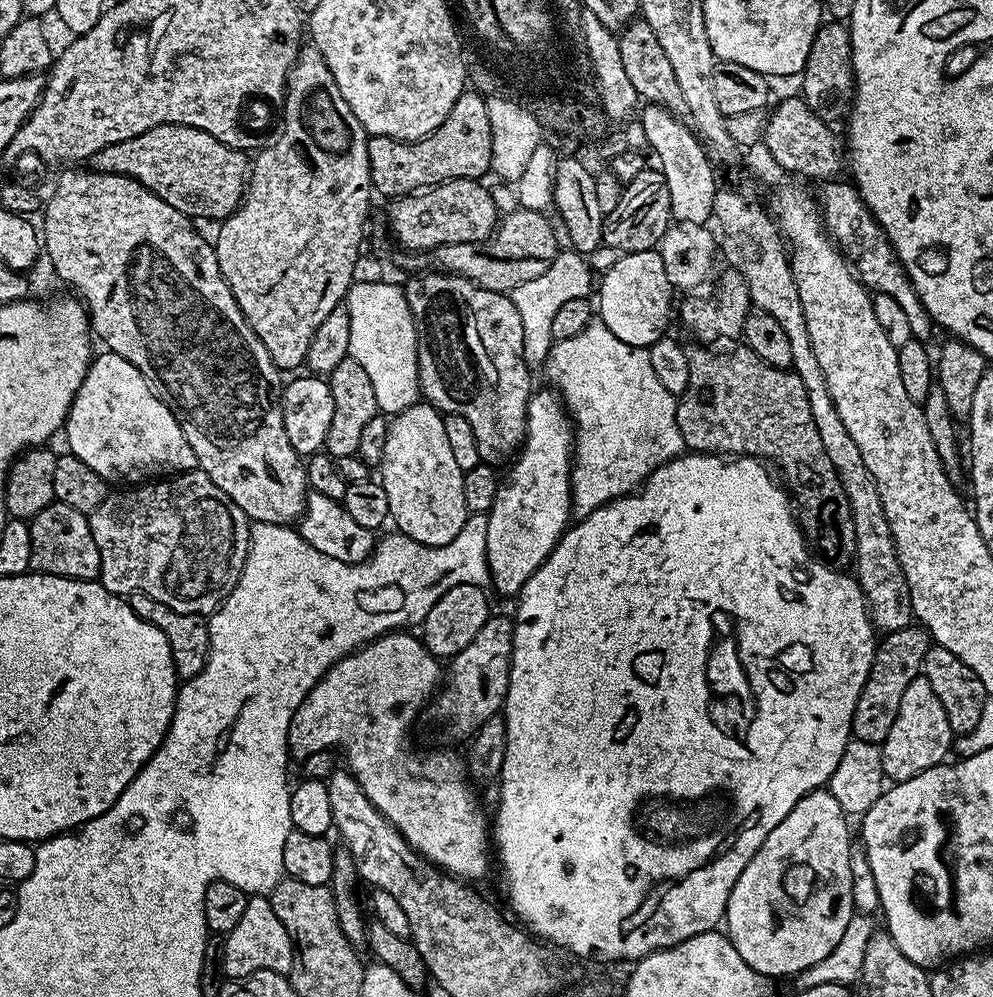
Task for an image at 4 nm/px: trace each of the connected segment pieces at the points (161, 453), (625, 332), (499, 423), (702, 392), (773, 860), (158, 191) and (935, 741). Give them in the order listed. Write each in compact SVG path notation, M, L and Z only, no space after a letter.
M107 350L101 353L91 361L88 374L68 412L67 451L82 458L82 462L86 462L86 466L90 466L90 470L94 470L94 474L103 480L125 480L123 483L128 486L139 486L157 478L193 471L196 468L194 450L190 450L182 426L176 421L176 415L168 409L167 403L129 360Z
M652 249L650 251L638 251L638 252L630 252L621 255L620 257L616 258L616 262L609 268L608 272L605 274L602 284L598 286L598 292L600 288L600 300L597 299L596 306L598 309L598 316L607 328L610 330L612 334L616 338L622 340L622 342L627 342L632 346L638 346L639 348L649 348L652 344L661 339L666 333L669 328L668 322L670 320L670 310L672 308L672 294L674 294L674 287L668 280L668 274L666 274L665 262L658 250Z
M428 270L423 274L413 275L409 280L412 281L410 281L409 284L405 283L403 290L408 299L408 305L412 310L412 316L416 320L418 374L420 375L420 391L423 399L441 413L450 416L461 416L462 418L466 418L466 422L470 422L470 426L474 429L474 438L478 442L478 454L483 463L493 466L501 466L500 464L504 463L504 465L507 465L509 461L519 453L524 443L524 436L528 432L528 403L534 391L534 385L532 385L533 373L523 360L522 317L518 314L517 306L512 301L511 295L502 292L491 292L485 288L480 288L473 280L467 280L461 276L454 276L451 272Z
M708 346L696 347L700 348L687 349L690 382L688 389L676 402L678 430L682 430L685 449L696 454L727 454L732 458L754 456L764 462L773 460L784 475L783 483L786 485L796 522L800 526L800 533L804 535L808 547L833 565L851 565L856 554L856 539L850 498L846 498L846 490L842 490L842 482L834 470L834 462L830 462L826 446L822 446L818 426L814 424L814 414L810 412L806 386L802 386L802 378L798 378L796 372L787 368L775 368L762 362L762 358L758 358L758 354L754 354L746 346L739 346L740 348L726 353L725 356L711 352L708 349L711 347Z
M827 787L816 788L801 798L798 806L770 830L766 842L762 842L739 875L727 902L724 926L738 954L742 954L746 963L760 975L795 977L822 962L822 958L842 942L842 934L846 934L846 926L850 926L854 914L850 874L850 850L854 840L848 833L848 822L849 817L834 794Z
M163 124L154 126L149 132L138 134L137 137L128 138L126 142L114 142L98 150L91 157L90 164L97 172L118 172L122 176L129 176L131 180L137 180L143 188L149 188L155 196L170 202L174 210L184 212L187 216L205 216L208 220L223 222L227 216L235 214L248 190L253 163L248 155L247 151L226 146L226 142L218 142L218 138L214 138L214 134L206 134L206 130L198 130L185 124Z
M922 674L916 676L902 694L902 703L898 705L898 718L894 718L894 726L890 726L890 734L886 734L881 747L885 777L892 782L914 778L938 764L945 763L953 748L954 733L950 718L946 718L946 710L942 708L942 702L938 702L934 686L930 686L930 682Z

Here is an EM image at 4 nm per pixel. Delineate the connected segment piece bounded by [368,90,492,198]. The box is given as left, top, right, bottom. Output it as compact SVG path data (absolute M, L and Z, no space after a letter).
M465 90L454 102L454 110L446 114L446 122L429 136L420 140L395 140L385 136L369 136L370 178L373 189L387 198L410 196L421 190L444 184L447 180L480 180L489 175L492 167L492 135L490 134L490 110L488 100L475 90Z

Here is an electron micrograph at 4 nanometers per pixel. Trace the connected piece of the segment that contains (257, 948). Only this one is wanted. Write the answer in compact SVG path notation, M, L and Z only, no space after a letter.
M249 895L238 926L234 926L234 930L226 933L222 940L223 975L230 980L241 980L246 974L254 974L254 970L274 970L288 974L295 960L296 947L292 945L290 934L286 934L286 926L282 926L278 914L274 914L271 899L267 895Z

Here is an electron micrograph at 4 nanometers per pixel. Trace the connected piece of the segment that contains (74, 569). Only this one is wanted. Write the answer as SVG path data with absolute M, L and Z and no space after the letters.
M54 502L30 521L28 529L31 571L65 576L71 580L96 580L99 577L98 546L94 546L94 534L90 534L85 513L74 510L74 506Z

